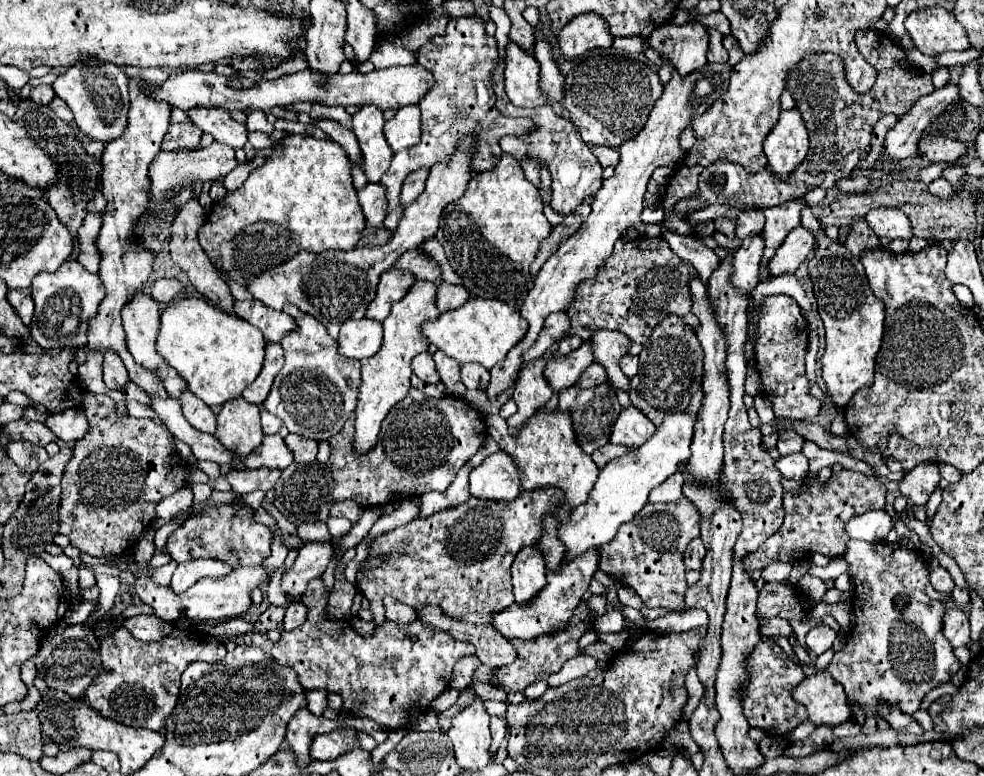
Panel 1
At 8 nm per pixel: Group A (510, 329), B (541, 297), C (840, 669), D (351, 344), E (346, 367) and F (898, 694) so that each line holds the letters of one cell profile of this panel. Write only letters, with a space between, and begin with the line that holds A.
A
B
C F
D
E

